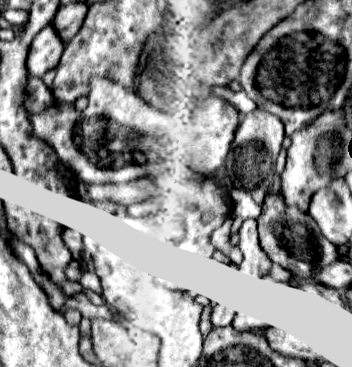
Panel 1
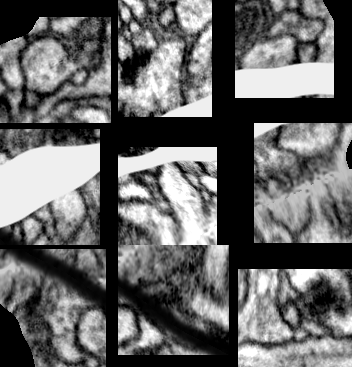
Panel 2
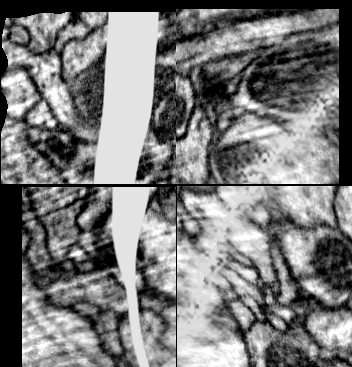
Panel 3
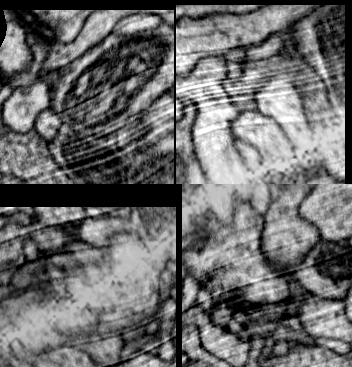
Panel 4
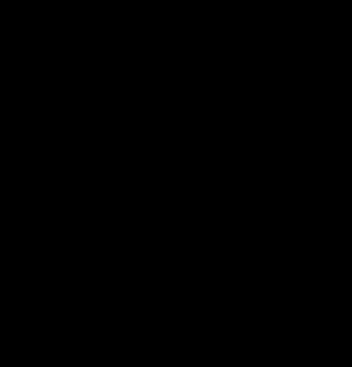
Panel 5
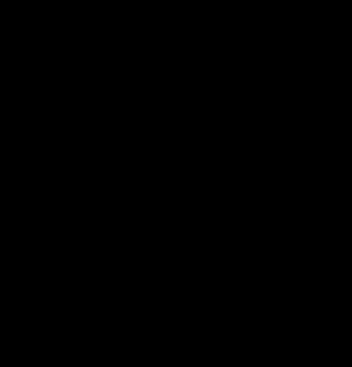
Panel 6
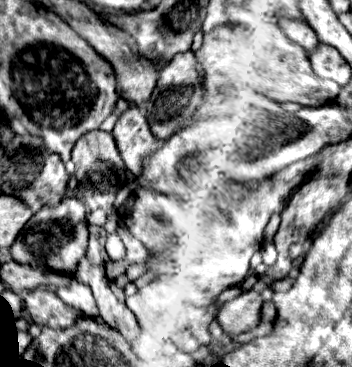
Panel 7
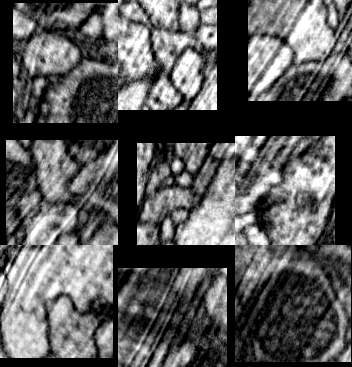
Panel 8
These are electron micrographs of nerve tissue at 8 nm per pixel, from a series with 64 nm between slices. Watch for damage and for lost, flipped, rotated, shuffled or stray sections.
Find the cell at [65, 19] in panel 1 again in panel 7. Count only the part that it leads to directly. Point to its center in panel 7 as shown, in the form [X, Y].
[299, 32]

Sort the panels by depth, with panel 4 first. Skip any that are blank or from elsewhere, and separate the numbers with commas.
4, 2, 3, 8, 1, 7

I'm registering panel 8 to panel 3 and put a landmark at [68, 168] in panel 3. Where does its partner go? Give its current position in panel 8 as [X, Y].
[257, 179]

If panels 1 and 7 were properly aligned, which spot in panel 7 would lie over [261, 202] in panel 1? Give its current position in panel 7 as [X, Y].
[87, 210]

